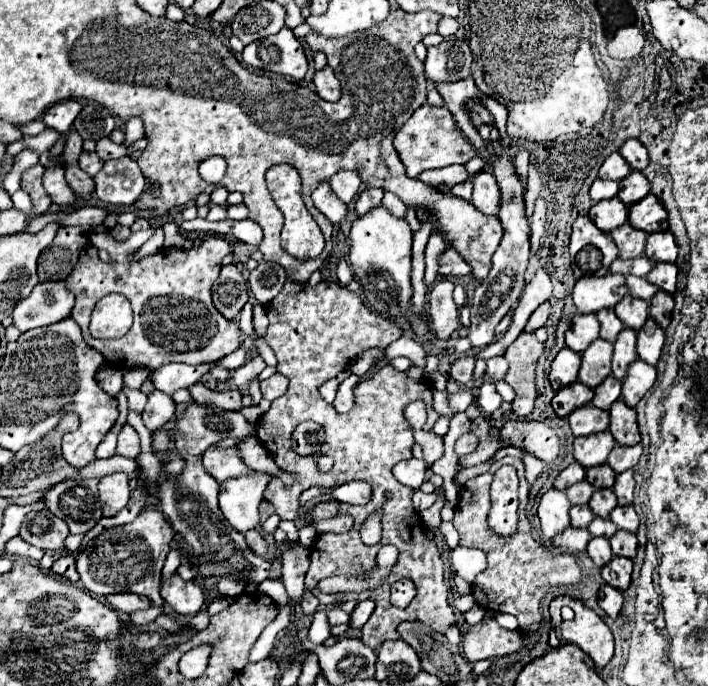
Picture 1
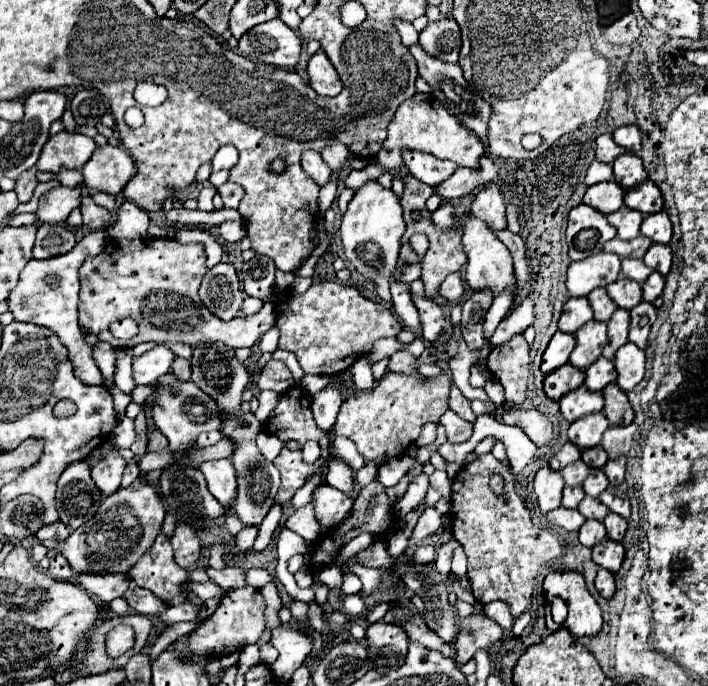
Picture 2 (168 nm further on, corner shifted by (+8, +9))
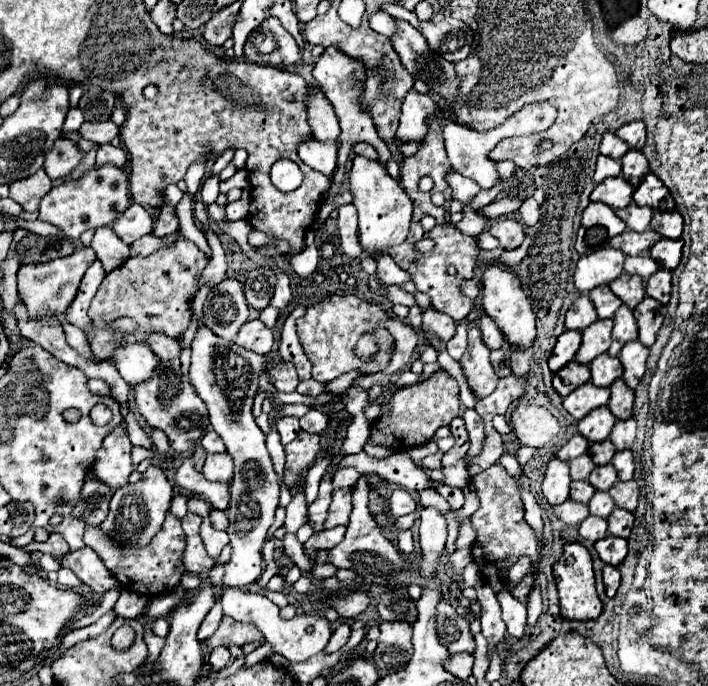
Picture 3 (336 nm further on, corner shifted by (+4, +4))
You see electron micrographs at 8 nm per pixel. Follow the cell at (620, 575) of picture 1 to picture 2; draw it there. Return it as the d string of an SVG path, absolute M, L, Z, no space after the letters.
M604 540L592 548L592 560L610 572L618 572L622 560L624 560L624 546L614 540Z

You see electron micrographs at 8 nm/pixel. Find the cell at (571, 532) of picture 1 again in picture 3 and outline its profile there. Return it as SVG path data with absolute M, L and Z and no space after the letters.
M572 499L564 501L564 505L556 505L554 507L554 513L564 521L564 523L570 523L570 525L576 525L580 521L584 521L590 513L588 513L588 505L580 505Z

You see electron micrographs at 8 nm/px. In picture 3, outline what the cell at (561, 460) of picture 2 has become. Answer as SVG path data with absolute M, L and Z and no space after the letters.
M576 433L566 445L562 445L558 451L556 451L556 457L562 459L562 461L570 461L582 453L588 451L588 441L584 441L584 437L580 437L580 433Z

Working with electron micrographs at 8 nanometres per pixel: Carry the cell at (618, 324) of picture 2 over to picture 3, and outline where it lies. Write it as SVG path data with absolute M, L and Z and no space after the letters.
M622 305L618 309L618 313L614 315L614 331L612 331L612 345L608 349L608 353L612 357L616 357L620 353L620 349L628 343L628 341L634 341L638 339L638 325L636 325L636 319L632 315L632 311Z

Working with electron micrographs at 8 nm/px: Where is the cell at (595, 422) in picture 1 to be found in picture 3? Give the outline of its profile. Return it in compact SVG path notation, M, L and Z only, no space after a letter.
M590 381L574 389L568 397L564 397L564 409L576 417L582 419L588 415L592 409L606 405L610 399L610 389L608 387L596 387Z

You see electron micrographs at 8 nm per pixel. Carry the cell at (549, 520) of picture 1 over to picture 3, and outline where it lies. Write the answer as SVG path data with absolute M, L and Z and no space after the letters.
M552 457L542 481L542 493L550 505L560 505L570 497L570 481L572 479L568 473L568 463Z

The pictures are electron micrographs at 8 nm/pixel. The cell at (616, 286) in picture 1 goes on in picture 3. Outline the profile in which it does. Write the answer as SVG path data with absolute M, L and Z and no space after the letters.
M604 247L604 249L598 249L596 253L582 255L574 273L576 289L582 293L588 293L598 285L610 283L622 273L624 259L626 255L612 247Z

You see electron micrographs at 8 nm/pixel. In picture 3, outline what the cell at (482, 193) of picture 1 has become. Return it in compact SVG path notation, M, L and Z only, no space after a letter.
M504 217L496 219L496 223L492 223L488 231L500 241L502 249L516 249L524 241L522 225L518 221L510 221L510 219L504 219Z

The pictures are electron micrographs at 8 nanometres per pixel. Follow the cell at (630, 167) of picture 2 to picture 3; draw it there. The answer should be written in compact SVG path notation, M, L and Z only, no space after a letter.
M630 149L630 151L622 157L622 177L624 177L630 185L638 187L646 173L648 173L648 161L646 161L646 157L642 155L642 151Z

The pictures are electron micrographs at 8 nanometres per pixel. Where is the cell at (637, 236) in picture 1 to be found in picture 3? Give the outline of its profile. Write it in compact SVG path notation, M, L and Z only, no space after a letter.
M632 203L632 205L624 207L624 209L616 209L616 215L628 225L628 229L646 231L650 227L654 211L648 209L648 207L640 207L640 205Z

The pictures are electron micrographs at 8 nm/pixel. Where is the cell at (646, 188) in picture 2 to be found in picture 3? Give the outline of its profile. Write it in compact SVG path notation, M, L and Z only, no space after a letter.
M648 173L644 177L644 181L636 187L634 201L638 205L648 205L648 207L652 207L656 211L672 211L672 209L676 209L670 191L666 189L666 185L654 173Z

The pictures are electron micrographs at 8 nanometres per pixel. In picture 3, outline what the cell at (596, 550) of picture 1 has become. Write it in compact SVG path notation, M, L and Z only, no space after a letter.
M590 515L586 517L582 523L580 523L580 535L592 543L596 543L600 537L606 537L608 535L608 527L606 527L606 519L600 519L596 515Z

